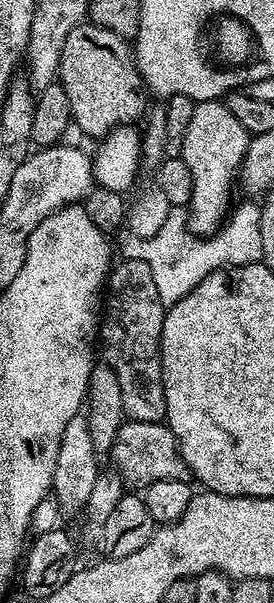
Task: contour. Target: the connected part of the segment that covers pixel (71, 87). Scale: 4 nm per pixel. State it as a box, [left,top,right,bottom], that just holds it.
[59,21,147,140]

